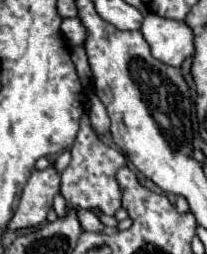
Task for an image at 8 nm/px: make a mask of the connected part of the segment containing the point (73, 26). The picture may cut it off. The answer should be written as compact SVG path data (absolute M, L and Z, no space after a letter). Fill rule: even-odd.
M73 17L73 19L65 19L63 25L61 25L61 31L63 31L63 37L65 41L71 45L71 47L81 47L87 39L87 29L83 27L83 23L79 21L79 17Z

